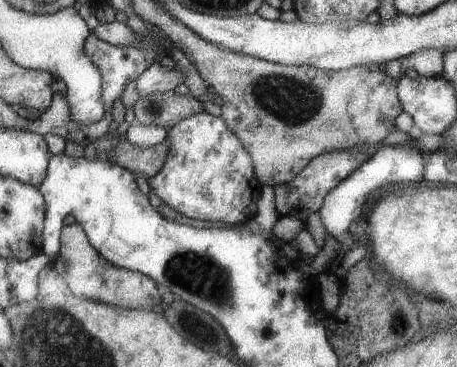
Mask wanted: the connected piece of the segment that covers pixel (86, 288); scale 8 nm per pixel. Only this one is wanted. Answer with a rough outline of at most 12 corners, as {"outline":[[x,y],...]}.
{"outline":[[78,222],[59,255],[70,291],[127,307],[161,301],[150,276],[111,264]]}

